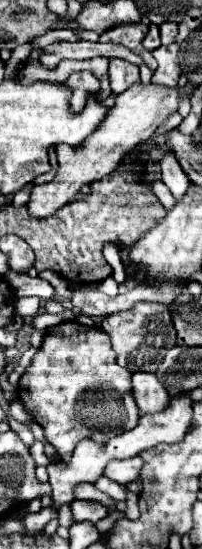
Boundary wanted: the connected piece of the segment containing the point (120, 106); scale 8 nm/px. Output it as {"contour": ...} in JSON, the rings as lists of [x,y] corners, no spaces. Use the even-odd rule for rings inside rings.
{"contour":[[[136,83],[126,93],[118,95],[114,107],[108,109],[104,121],[80,145],[72,147],[64,143],[56,147],[58,163],[62,165],[58,167],[54,181],[32,187],[32,197],[28,203],[28,211],[32,213],[32,217],[38,217],[38,219],[50,217],[60,207],[74,201],[80,187],[90,185],[94,179],[102,179],[114,173],[120,167],[124,155],[132,153],[140,141],[146,141],[148,137],[152,137],[154,131],[162,125],[162,121],[174,111],[178,111],[178,87],[164,89],[152,83],[150,85]]]}

